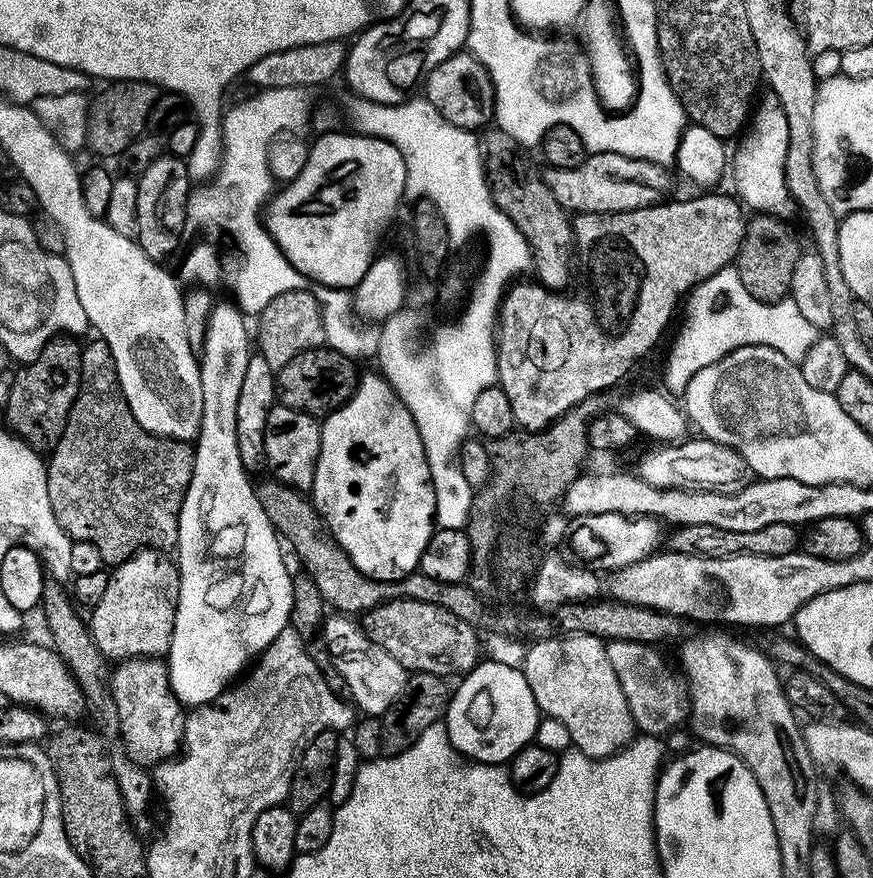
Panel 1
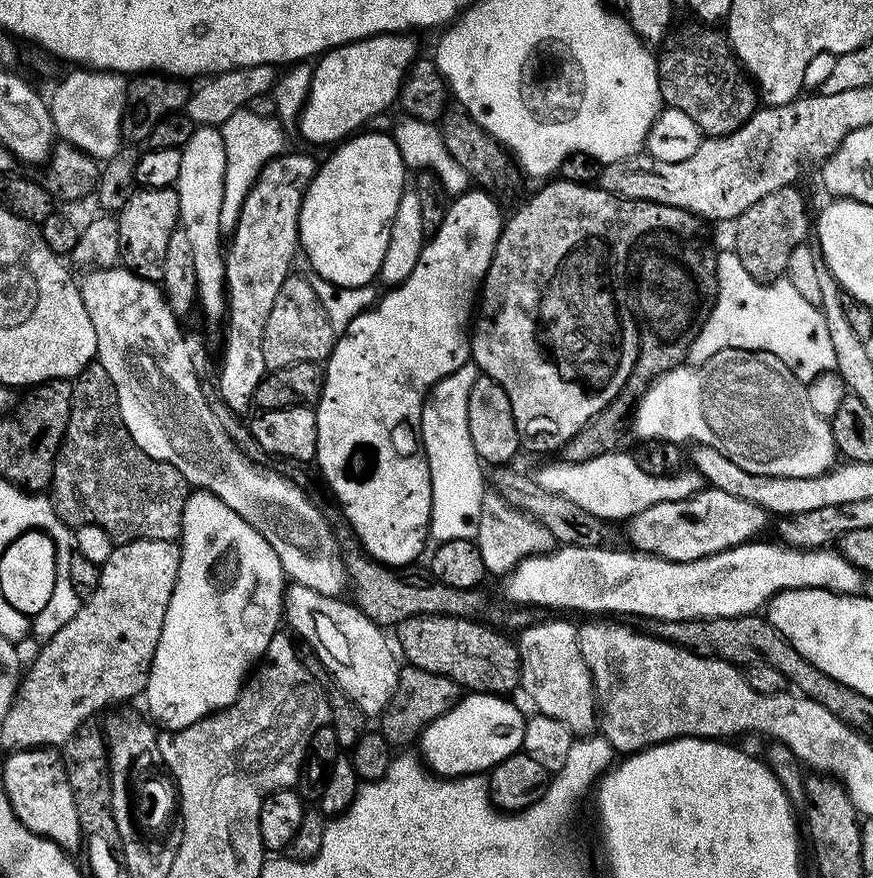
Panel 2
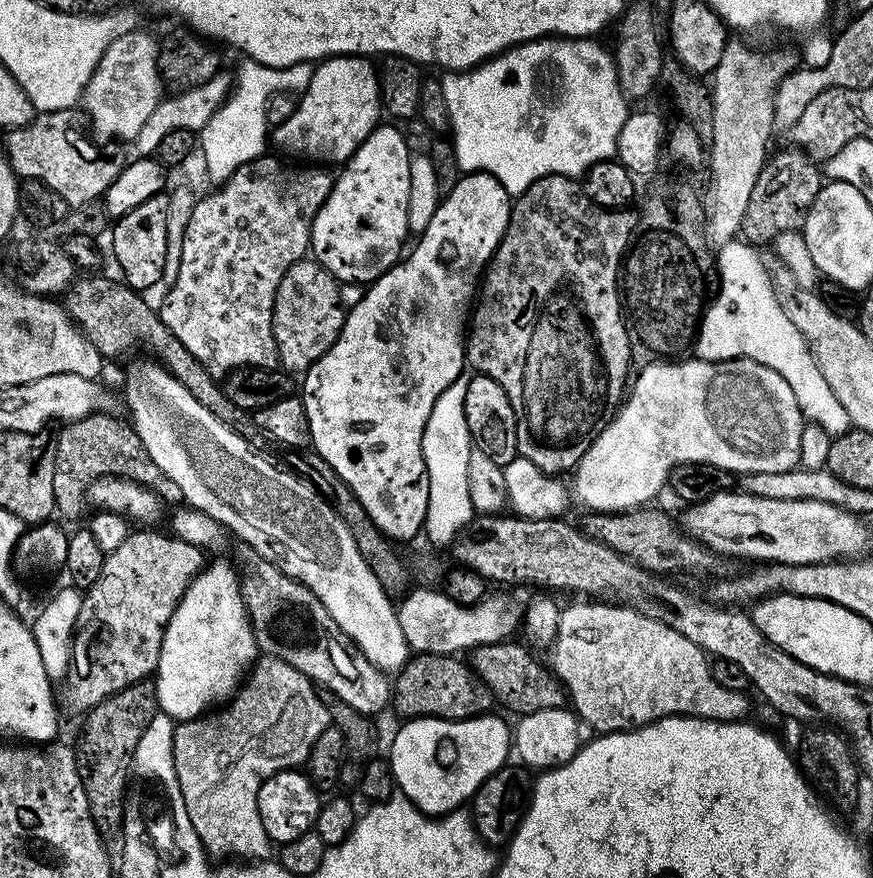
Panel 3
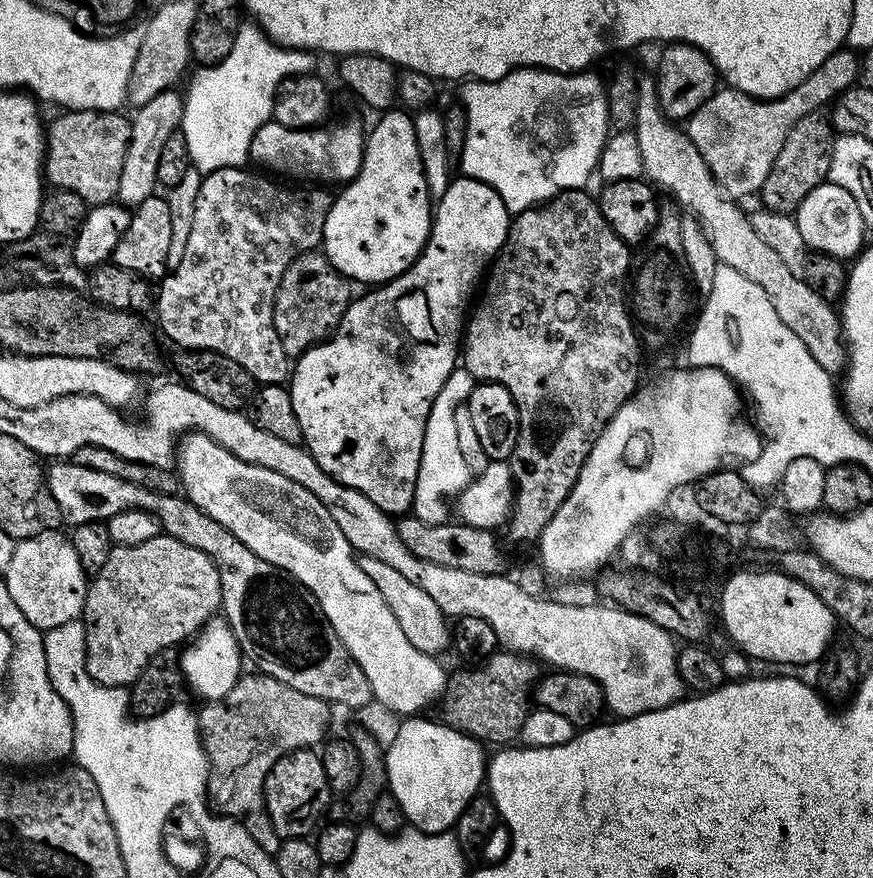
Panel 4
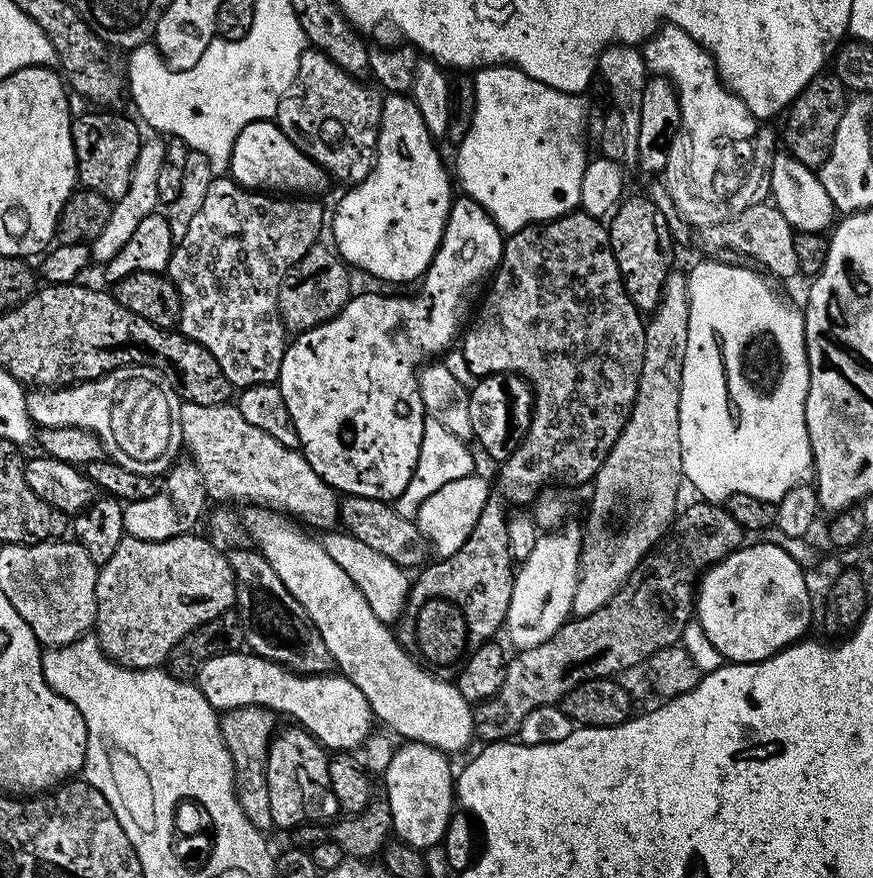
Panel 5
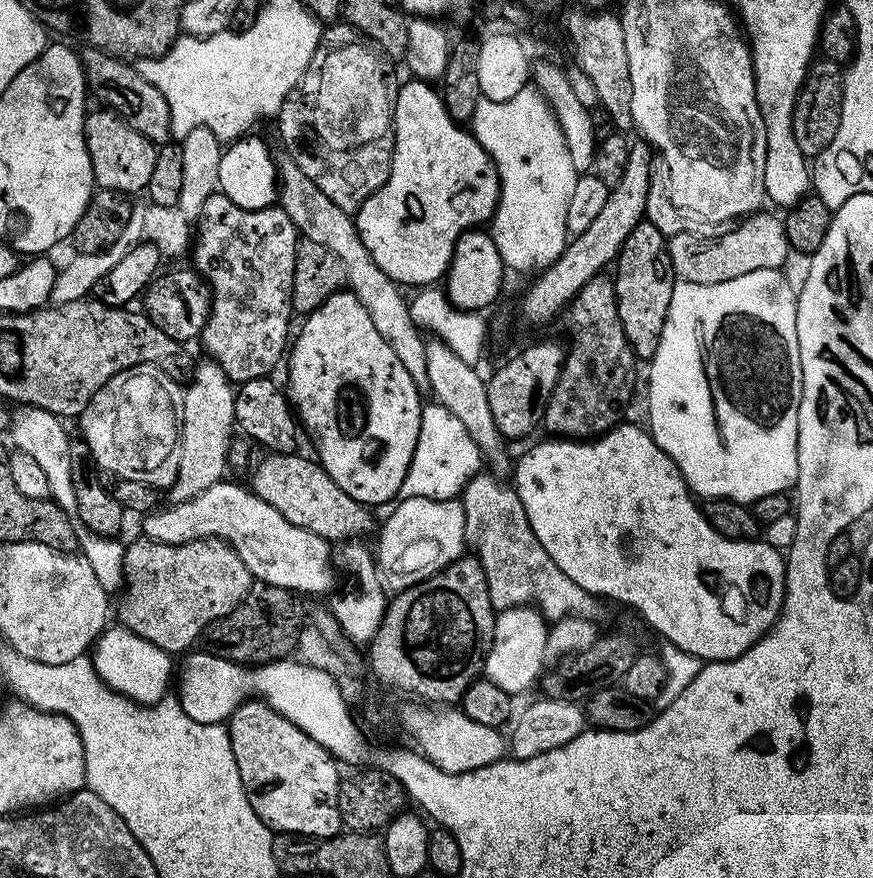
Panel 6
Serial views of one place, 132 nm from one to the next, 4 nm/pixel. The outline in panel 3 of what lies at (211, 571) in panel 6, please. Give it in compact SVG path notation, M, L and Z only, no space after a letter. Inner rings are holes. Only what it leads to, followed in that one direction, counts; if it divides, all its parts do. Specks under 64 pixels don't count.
M156 530L129 531L126 542L122 542L118 550L105 555L98 582L94 582L94 586L83 593L76 635L72 637L72 647L78 653L78 659L74 664L75 670L69 671L66 677L68 700L76 708L93 708L98 702L110 698L110 694L118 694L118 690L137 684L139 680L147 680L155 673L162 650L164 628L184 597L185 590L205 567L205 553L201 549L190 546L190 542L177 540L175 535L163 536L160 532L152 531Z

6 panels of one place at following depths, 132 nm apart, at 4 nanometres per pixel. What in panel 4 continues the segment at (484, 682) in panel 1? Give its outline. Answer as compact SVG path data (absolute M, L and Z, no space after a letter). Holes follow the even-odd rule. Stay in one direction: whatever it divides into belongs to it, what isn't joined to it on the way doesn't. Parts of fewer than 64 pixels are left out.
M408 718L386 748L387 791L398 798L405 821L420 832L447 832L481 791L486 780L485 745L451 728L424 718Z

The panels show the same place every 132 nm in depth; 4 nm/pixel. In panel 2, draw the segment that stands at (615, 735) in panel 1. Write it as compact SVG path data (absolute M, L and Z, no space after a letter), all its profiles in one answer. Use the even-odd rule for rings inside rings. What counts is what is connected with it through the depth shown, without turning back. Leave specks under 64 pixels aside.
M564 620L534 622L517 637L520 652L521 691L532 700L541 715L556 718L571 728L573 735L589 735L598 724L592 676L580 656L577 631Z

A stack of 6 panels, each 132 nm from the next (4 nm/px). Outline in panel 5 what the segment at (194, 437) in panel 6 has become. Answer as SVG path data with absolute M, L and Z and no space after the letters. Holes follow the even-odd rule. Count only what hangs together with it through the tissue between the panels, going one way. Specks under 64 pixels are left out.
M191 462L180 463L173 463L170 471L163 477L161 492L154 494L154 498L130 500L124 504L124 530L127 535L142 538L146 542L162 542L175 536L187 536L195 529L192 527L199 522L204 507L209 507L208 491L204 485L202 474L197 470L196 465Z

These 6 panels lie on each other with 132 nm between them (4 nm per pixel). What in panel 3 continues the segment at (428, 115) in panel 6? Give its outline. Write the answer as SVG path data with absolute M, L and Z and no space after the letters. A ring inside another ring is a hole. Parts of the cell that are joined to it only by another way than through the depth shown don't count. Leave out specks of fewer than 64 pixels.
M384 122L364 139L362 146L358 146L358 150L339 169L340 176L338 172L333 179L330 194L312 223L310 245L311 255L330 275L336 277L337 281L349 280L352 284L367 286L384 272L389 272L397 260L401 259L410 240L406 210L410 203L412 157L413 153L408 152L407 138L398 129L391 128Z

